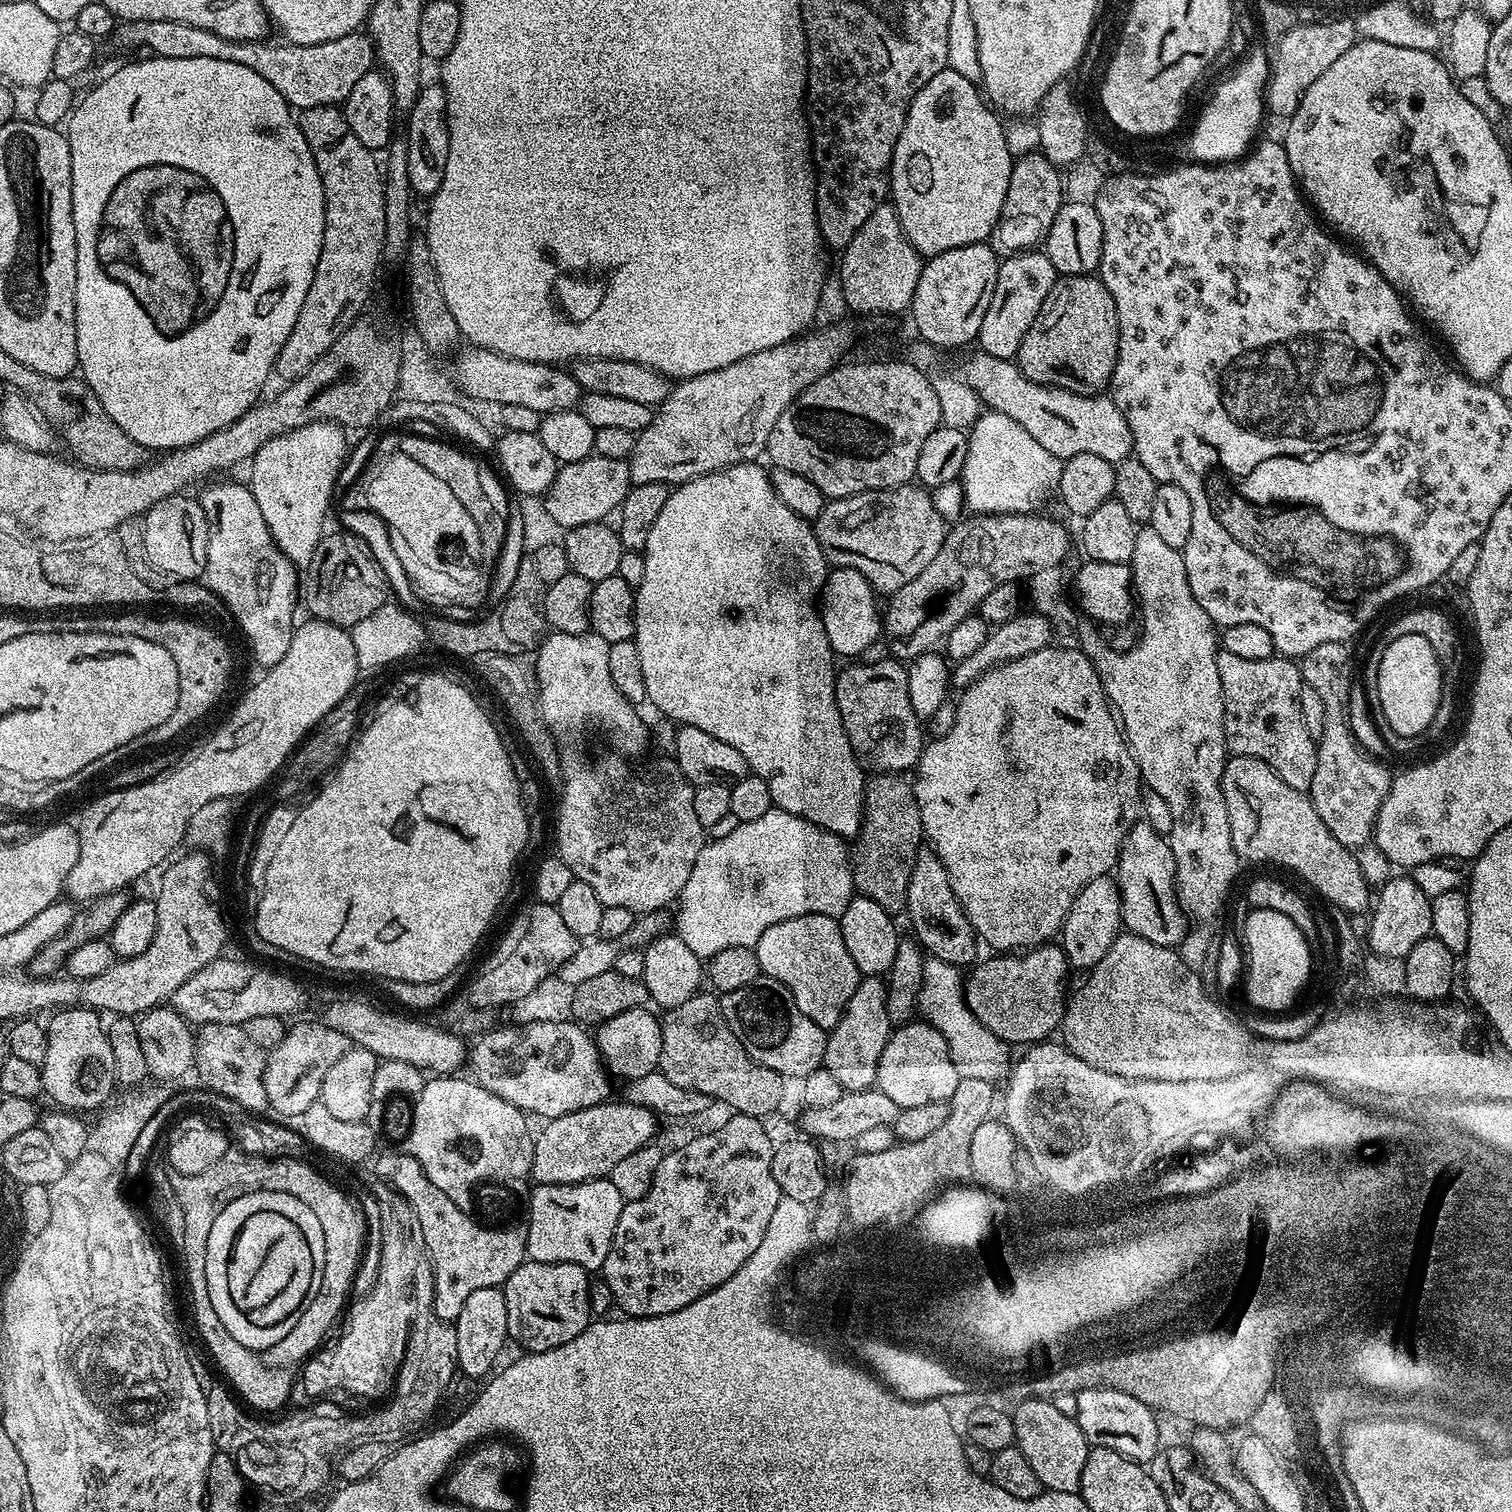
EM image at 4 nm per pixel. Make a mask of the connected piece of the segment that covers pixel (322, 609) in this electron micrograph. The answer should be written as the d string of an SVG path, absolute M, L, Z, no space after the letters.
M329 531L320 537L314 558L306 569L308 577L302 580L302 604L308 607L309 617L350 630L362 618L370 618L374 610L389 603L390 589L382 566L378 566L364 541L353 532L339 531Z

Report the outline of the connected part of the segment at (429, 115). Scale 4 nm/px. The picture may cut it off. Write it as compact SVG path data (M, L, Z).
M439 82L425 83L418 94L418 102L406 113L408 120L408 157L406 174L417 197L430 198L442 186L446 174L446 158L450 158L450 138L448 137L448 111L446 110L446 90Z

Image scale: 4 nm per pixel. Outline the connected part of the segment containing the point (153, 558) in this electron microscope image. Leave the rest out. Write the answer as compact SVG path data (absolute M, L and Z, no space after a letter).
M177 494L158 502L143 517L148 561L165 576L180 582L192 582L203 577L208 523L199 499L192 497L191 500L188 494Z

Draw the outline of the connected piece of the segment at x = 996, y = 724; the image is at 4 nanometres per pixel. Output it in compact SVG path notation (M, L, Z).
M1049 646L1038 650L1034 654L1026 654L1017 660L1005 660L996 668L991 668L988 672L982 673L969 688L963 689L959 693L960 700L956 704L956 721L950 734L938 736L929 739L924 746L924 752L920 756L920 762L914 772L914 787L916 789L916 801L918 802L918 810L922 818L922 826L924 827L924 836L932 851L938 854L938 858L942 862L942 866L946 866L946 874L950 878L950 886L954 890L954 894L958 898L958 902L962 906L962 910L966 914L966 918L970 922L970 926L975 930L977 937L981 941L984 940L992 947L991 951L996 954L1019 954L1030 948L1039 948L1042 944L1047 944L1053 939L1052 936L1061 931L1064 927L1064 919L1068 916L1070 906L1074 902L1074 898L1078 898L1078 894L1090 882L1094 882L1094 878L1109 875L1116 867L1116 861L1120 858L1120 847L1126 838L1128 831L1141 819L1141 789L1142 781L1140 771L1136 765L1136 760L1132 757L1132 751L1128 748L1128 742L1124 739L1124 733L1118 723L1117 717L1114 715L1114 709L1108 702L1108 696L1104 692L1102 682L1096 673L1096 667L1090 662L1090 658L1085 652L1080 651L1079 647L1072 648L1056 648L1057 646Z

